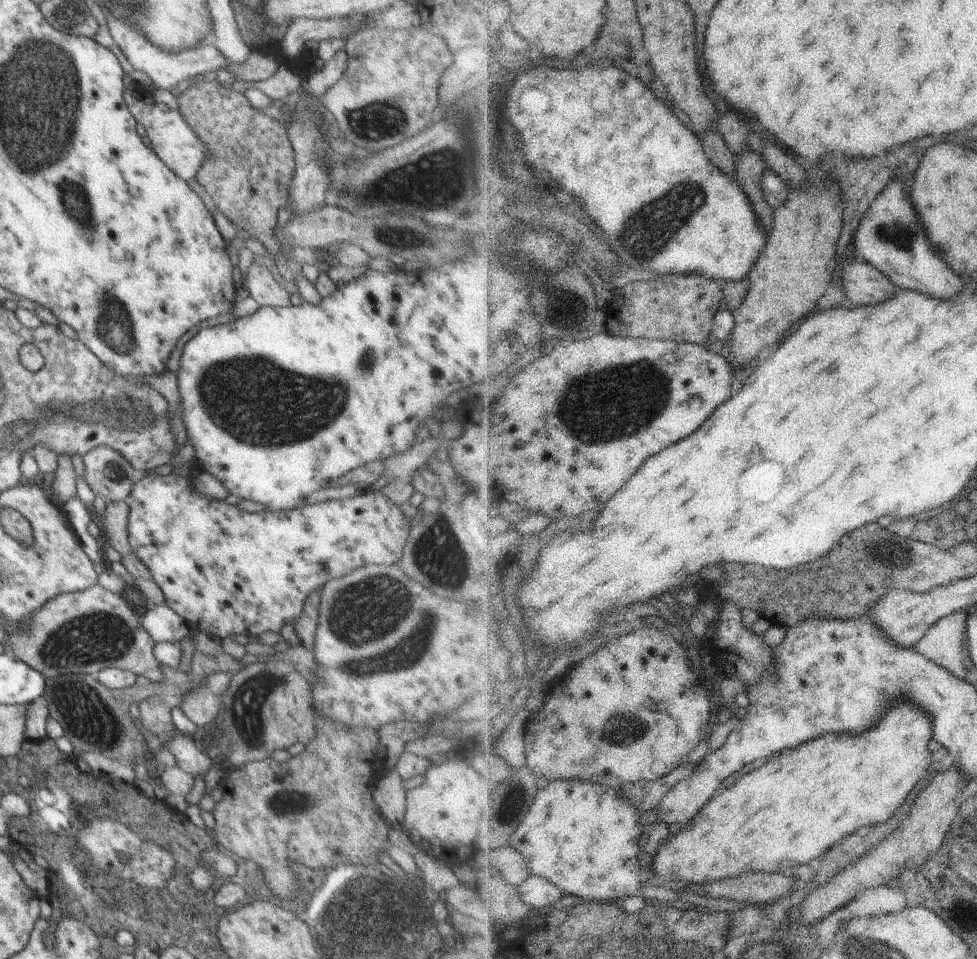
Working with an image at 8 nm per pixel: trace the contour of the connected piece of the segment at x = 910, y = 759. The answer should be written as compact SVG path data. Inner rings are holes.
M898 700L898 706L886 716L882 726L870 734L830 734L798 750L786 750L776 762L748 774L734 784L732 790L720 794L716 802L710 802L678 836L664 842L654 860L656 874L672 878L674 882L710 884L760 870L786 872L788 868L810 864L836 842L856 835L864 826L874 828L886 824L929 771L932 754L928 744L933 738L934 726L934 716L924 708L910 700Z

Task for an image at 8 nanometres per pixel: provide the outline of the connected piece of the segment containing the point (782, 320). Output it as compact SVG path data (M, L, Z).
M836 184L820 196L812 196L812 192L808 196L804 188L800 192L792 189L786 208L778 208L770 244L749 277L754 280L752 292L734 312L737 323L729 342L734 367L752 362L766 348L780 342L784 334L794 328L796 322L806 318L830 290L834 276L828 266L838 252L845 208L844 192Z

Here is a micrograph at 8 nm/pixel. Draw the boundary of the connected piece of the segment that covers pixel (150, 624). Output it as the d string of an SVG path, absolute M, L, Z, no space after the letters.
M166 603L148 607L146 614L141 618L141 626L155 643L160 641L179 643L189 634L184 618L176 614Z

